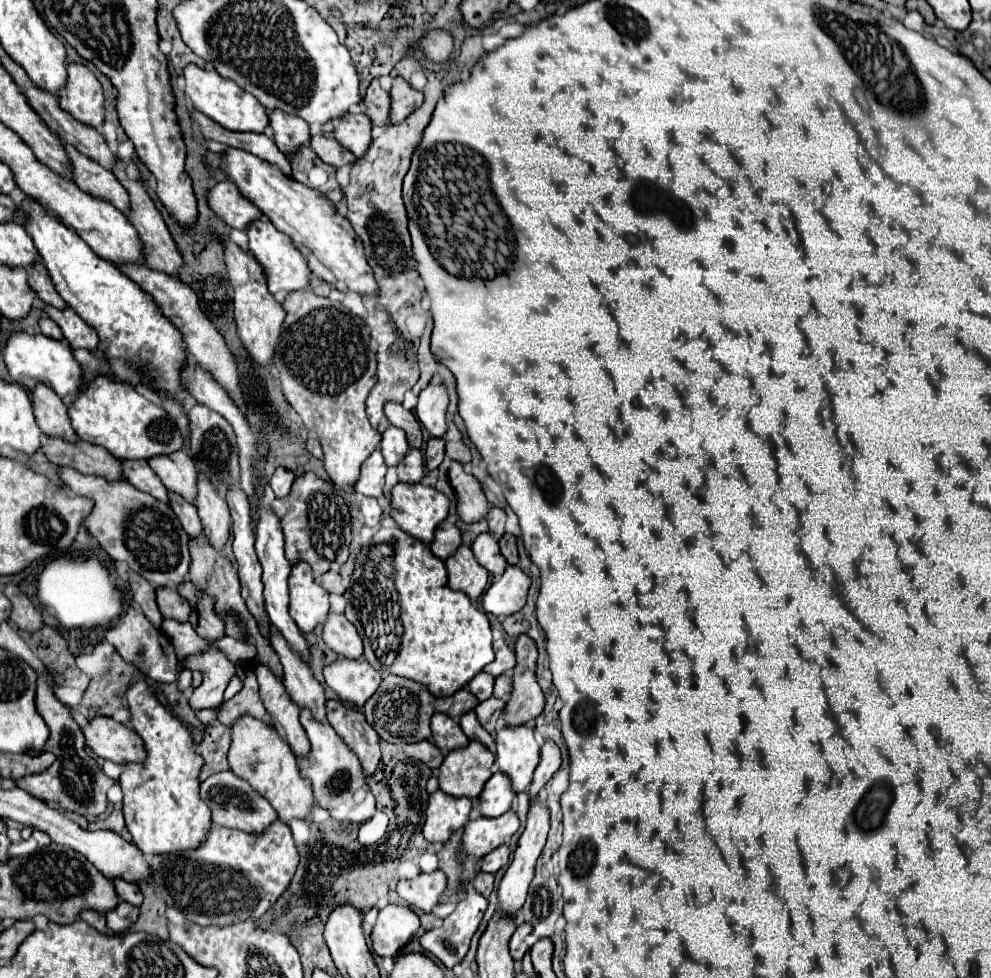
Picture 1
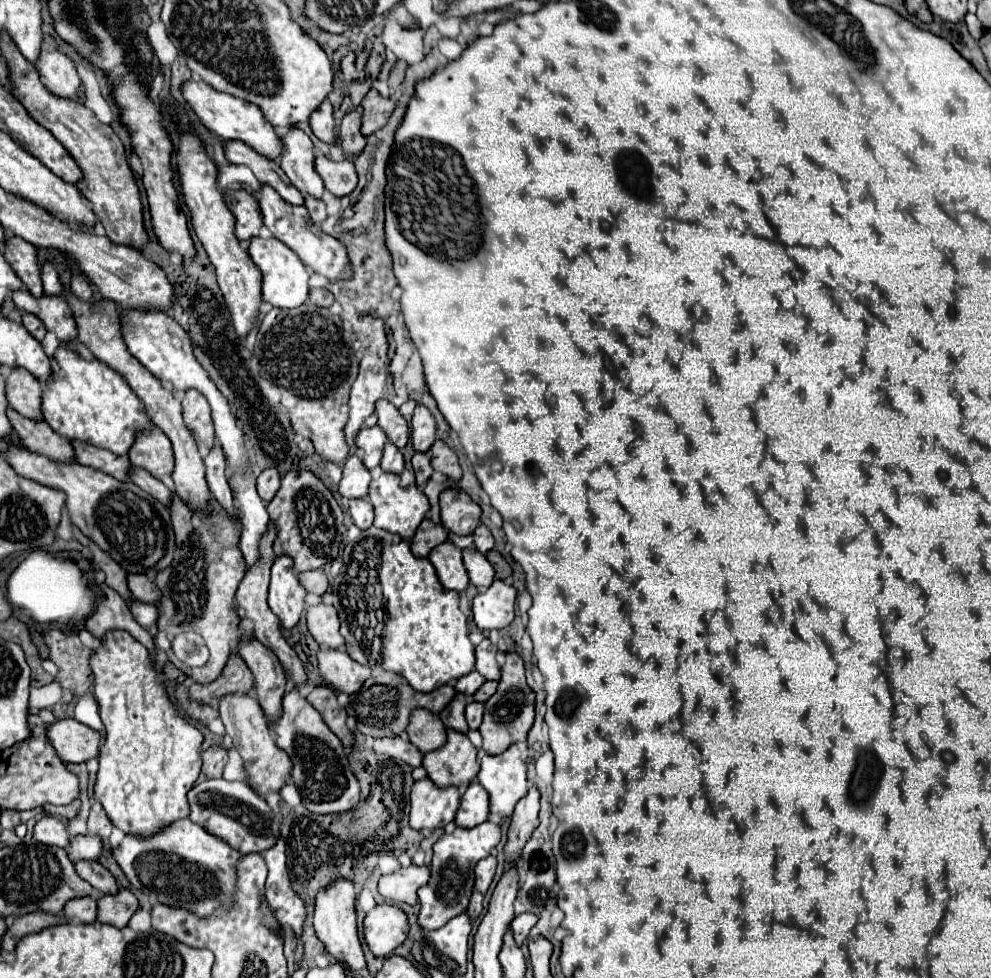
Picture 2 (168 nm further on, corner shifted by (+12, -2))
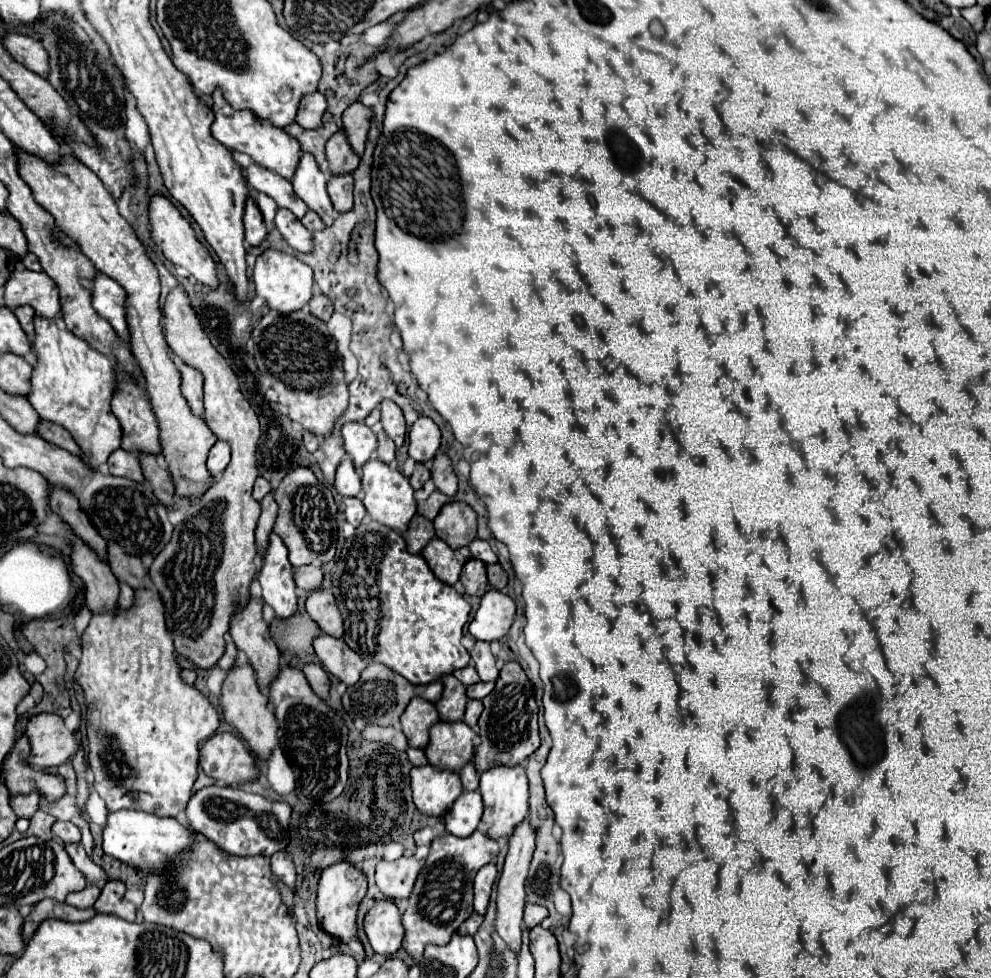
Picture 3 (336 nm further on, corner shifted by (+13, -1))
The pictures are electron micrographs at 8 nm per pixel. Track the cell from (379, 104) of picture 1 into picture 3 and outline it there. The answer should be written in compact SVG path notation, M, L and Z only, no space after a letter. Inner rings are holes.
M338 130L326 144L326 158L330 164L330 174L348 174L354 172L354 168L360 162L360 156L354 152L354 148L348 142L348 136L344 130Z

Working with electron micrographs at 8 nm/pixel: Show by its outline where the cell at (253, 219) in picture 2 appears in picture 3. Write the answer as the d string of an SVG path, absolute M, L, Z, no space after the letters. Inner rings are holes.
M248 198L244 206L244 232L248 246L260 246L266 238L266 226L254 198Z

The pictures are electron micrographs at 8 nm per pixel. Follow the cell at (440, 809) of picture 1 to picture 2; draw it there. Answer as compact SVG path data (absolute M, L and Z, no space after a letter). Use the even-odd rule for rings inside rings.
M429 777L415 781L411 789L411 827L417 831L433 831L455 819L459 807L459 789L439 789Z

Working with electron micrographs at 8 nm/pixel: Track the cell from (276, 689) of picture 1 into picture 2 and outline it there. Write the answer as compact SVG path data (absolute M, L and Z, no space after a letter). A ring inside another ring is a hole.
M255 637L249 641L239 641L239 655L255 677L257 701L263 707L265 715L269 719L279 717L281 699L287 689L287 677L279 659L275 657L275 653L271 653L271 649L267 649Z

